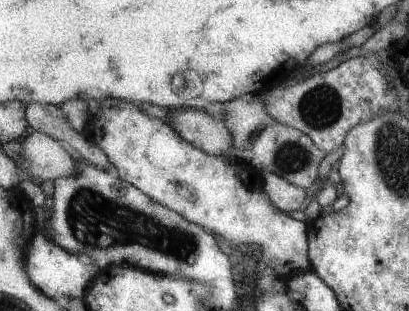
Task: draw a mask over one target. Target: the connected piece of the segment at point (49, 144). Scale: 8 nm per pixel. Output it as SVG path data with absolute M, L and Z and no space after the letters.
M30 130L22 141L20 169L31 178L55 181L72 176L78 168L79 155L61 141L35 130Z

